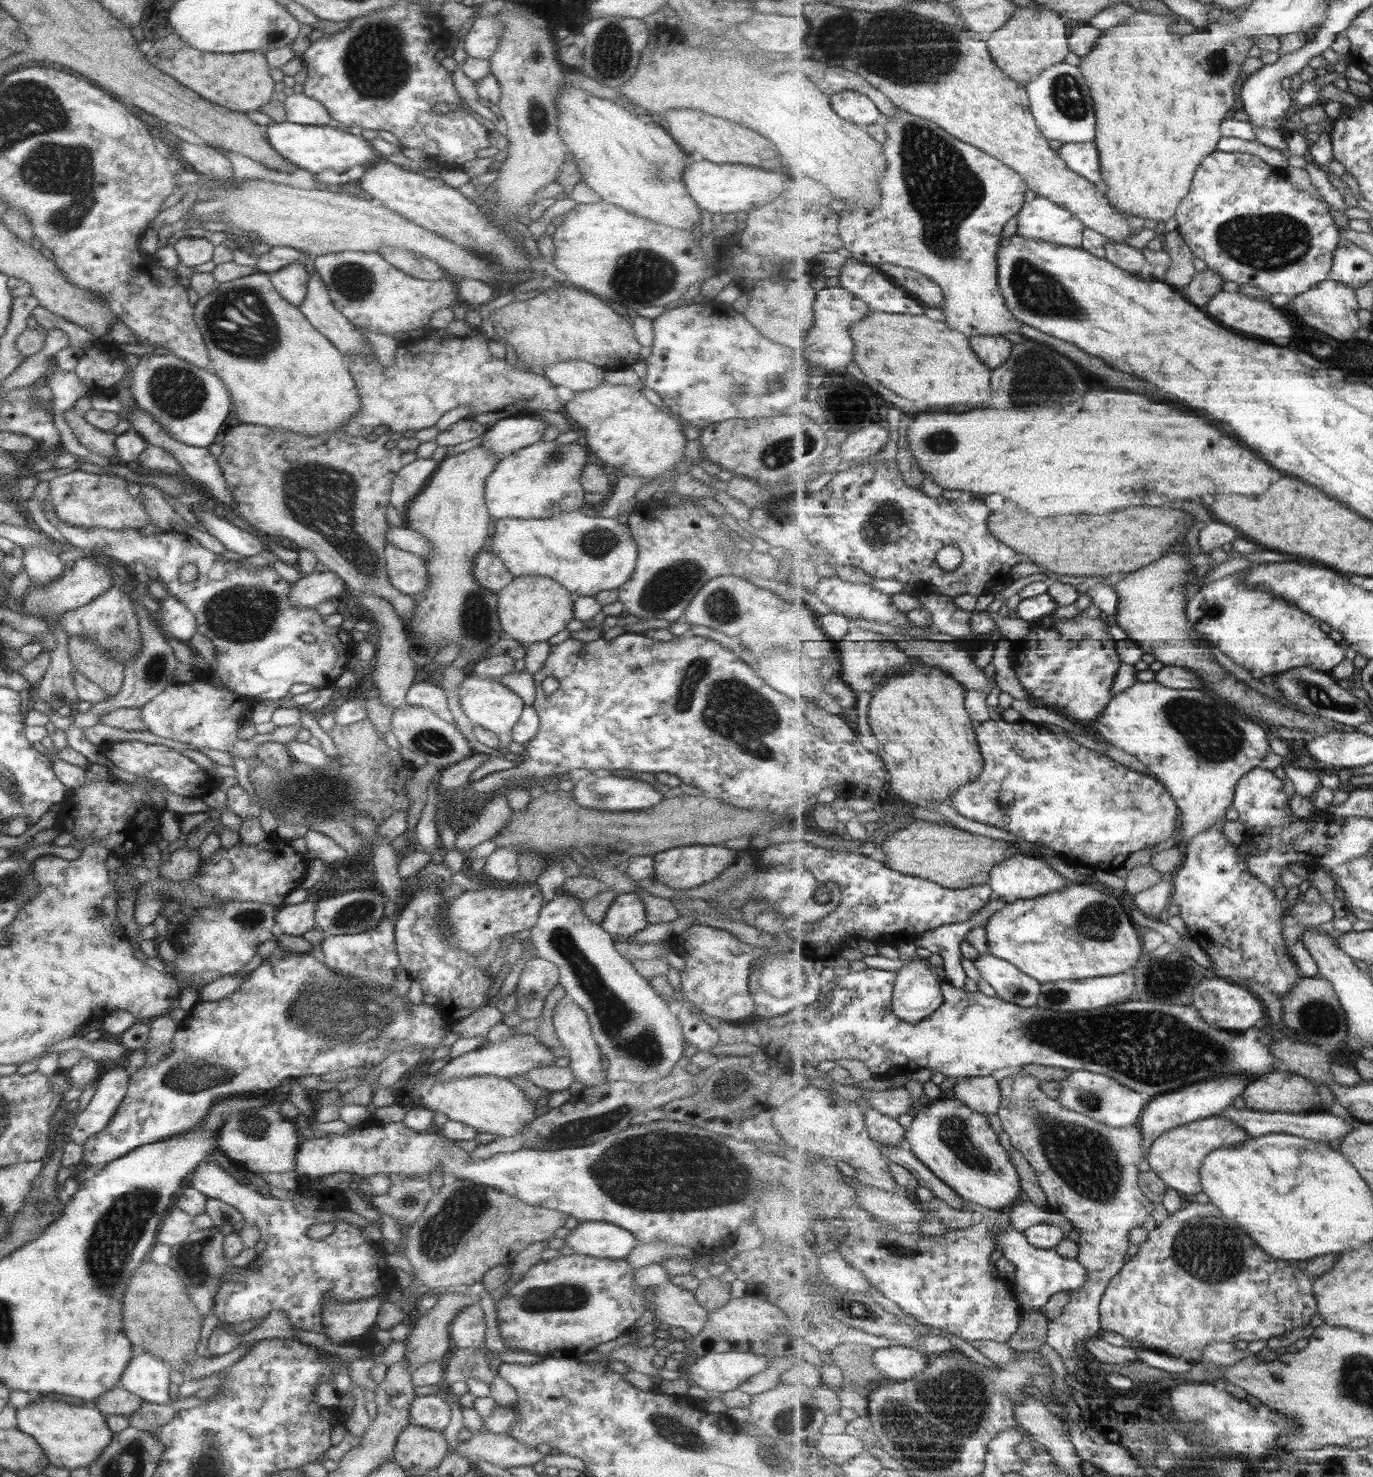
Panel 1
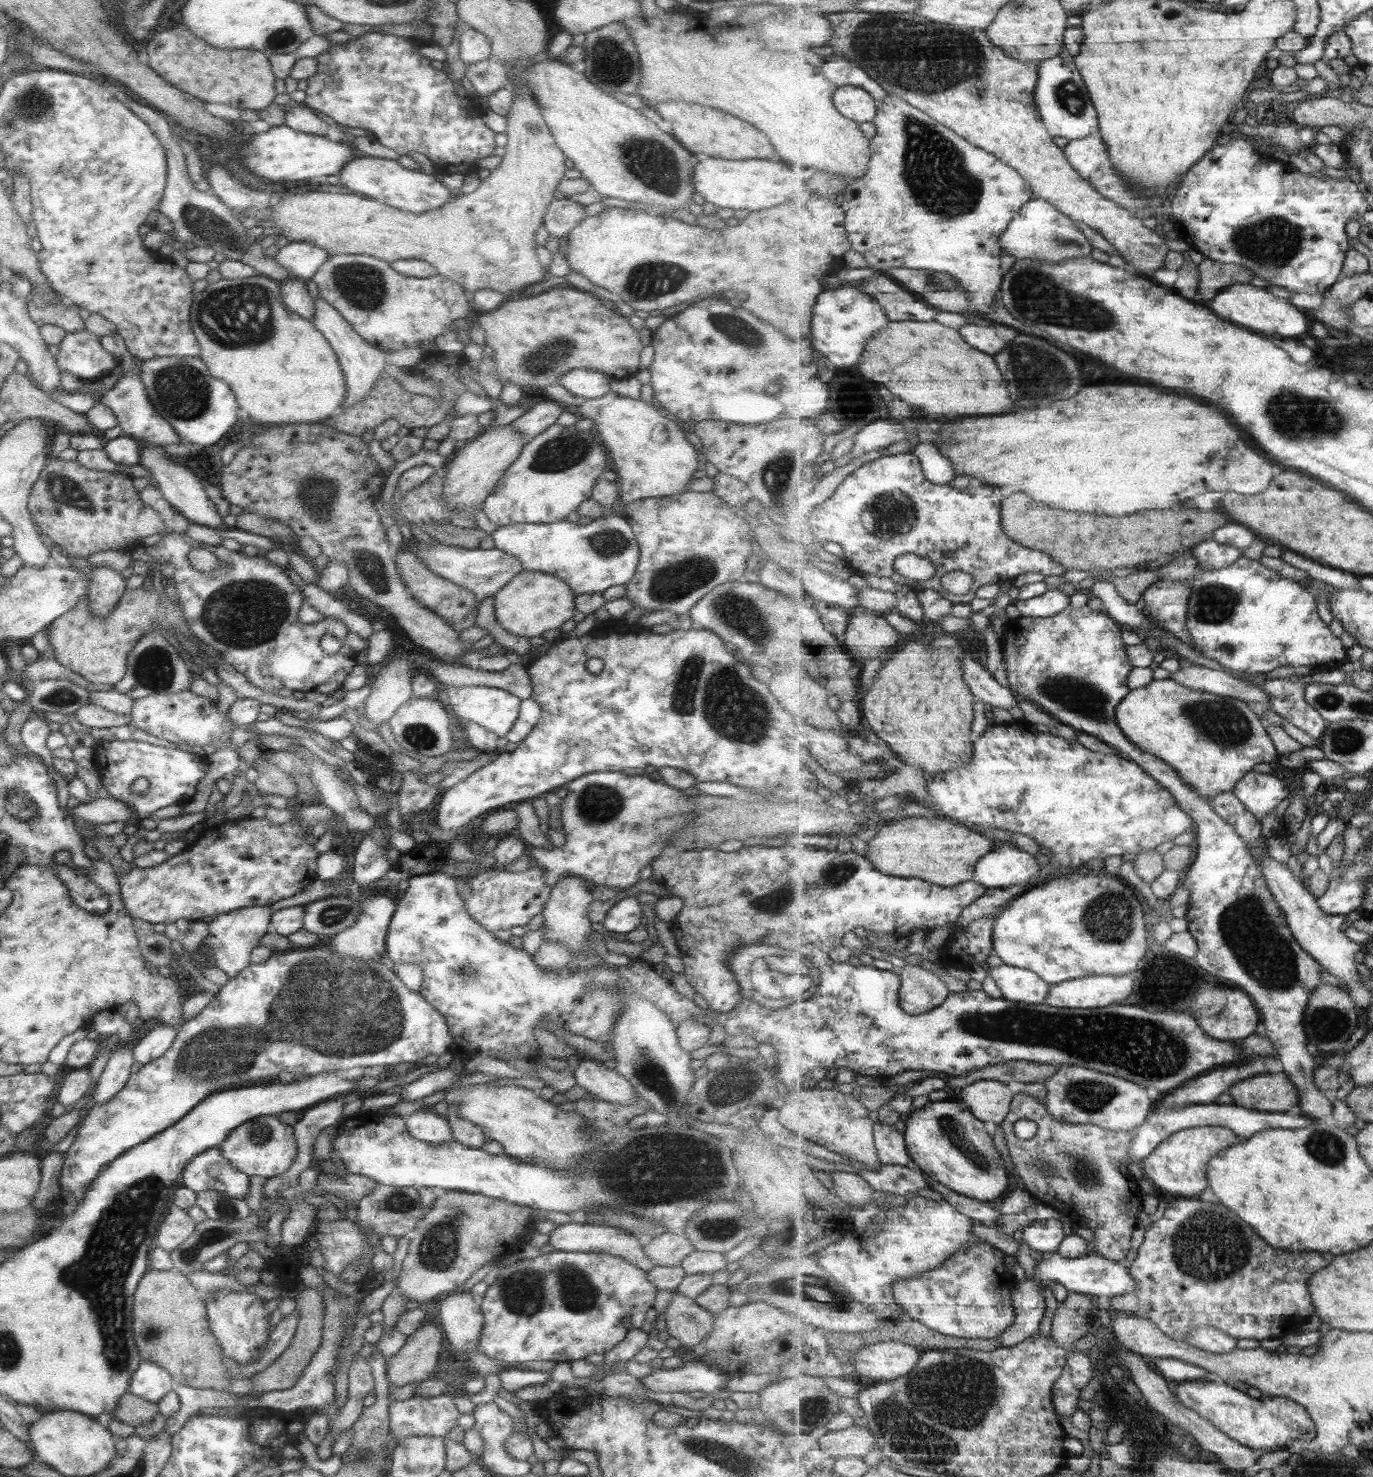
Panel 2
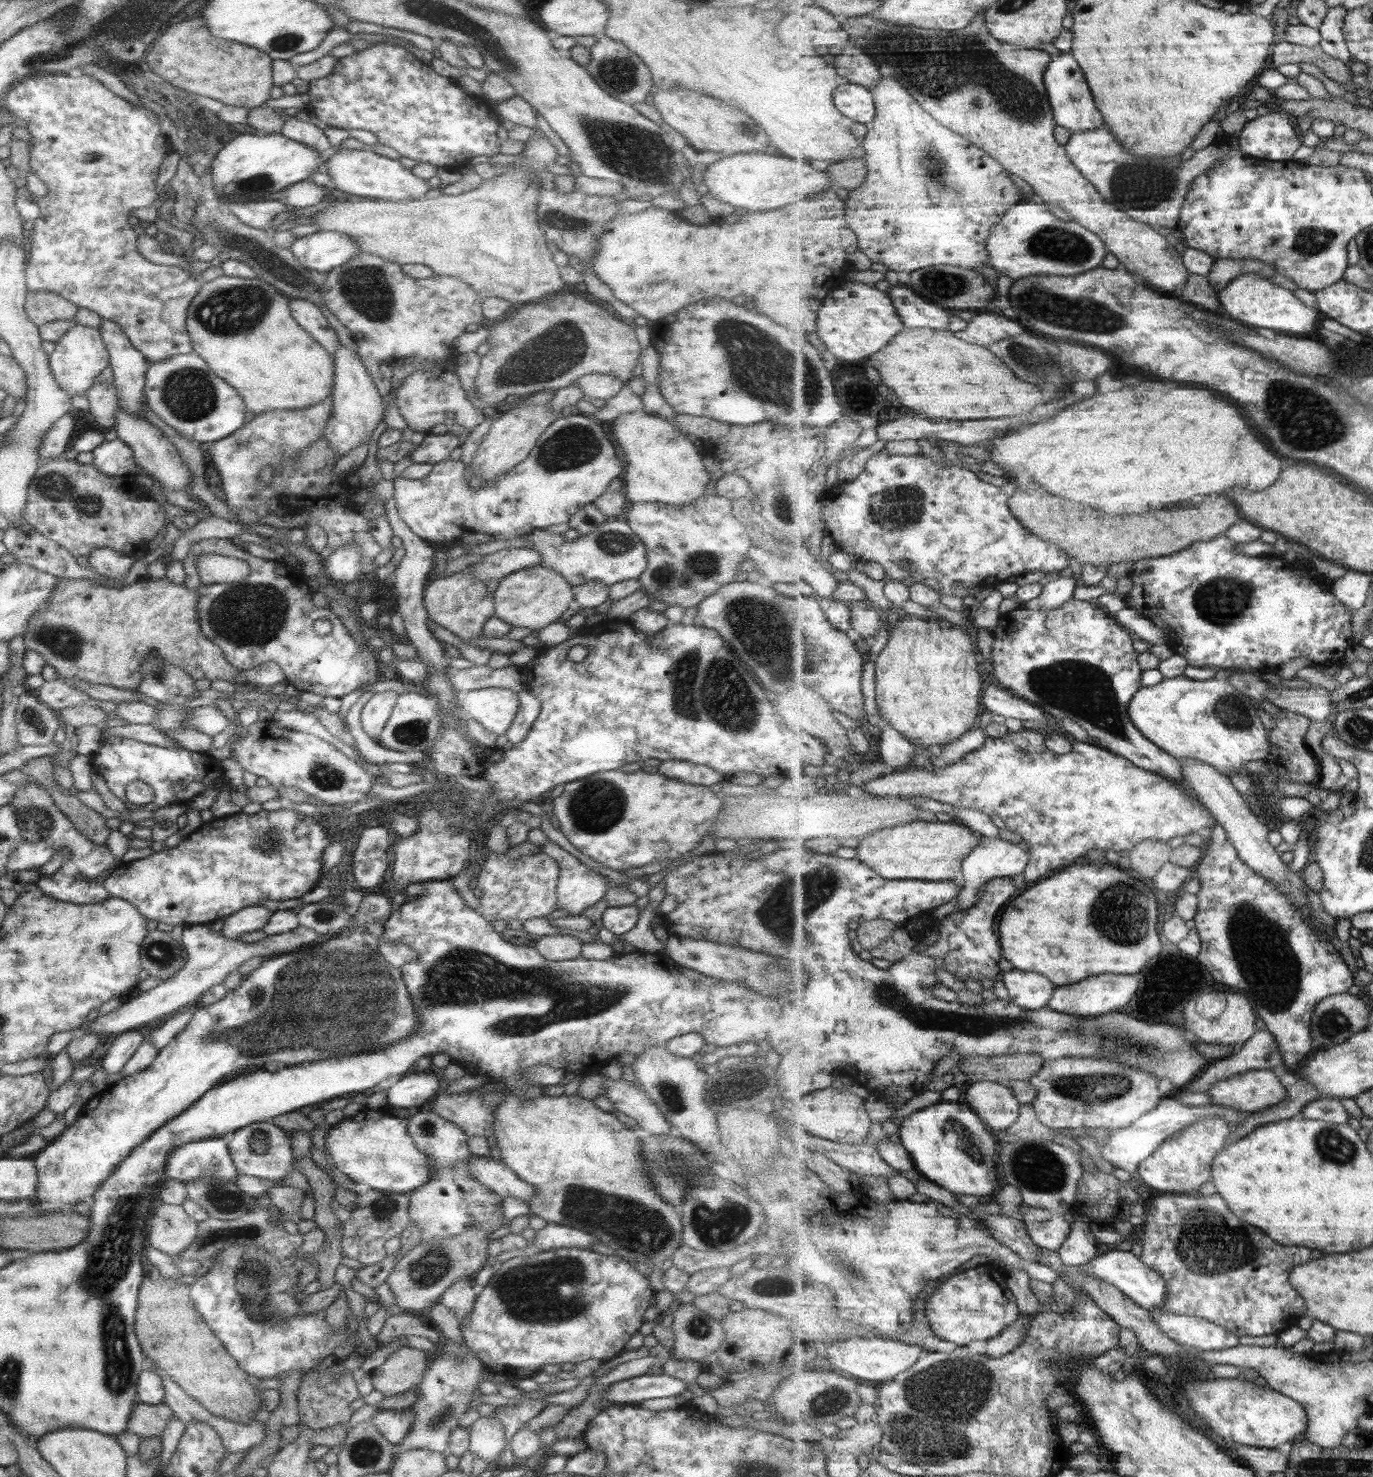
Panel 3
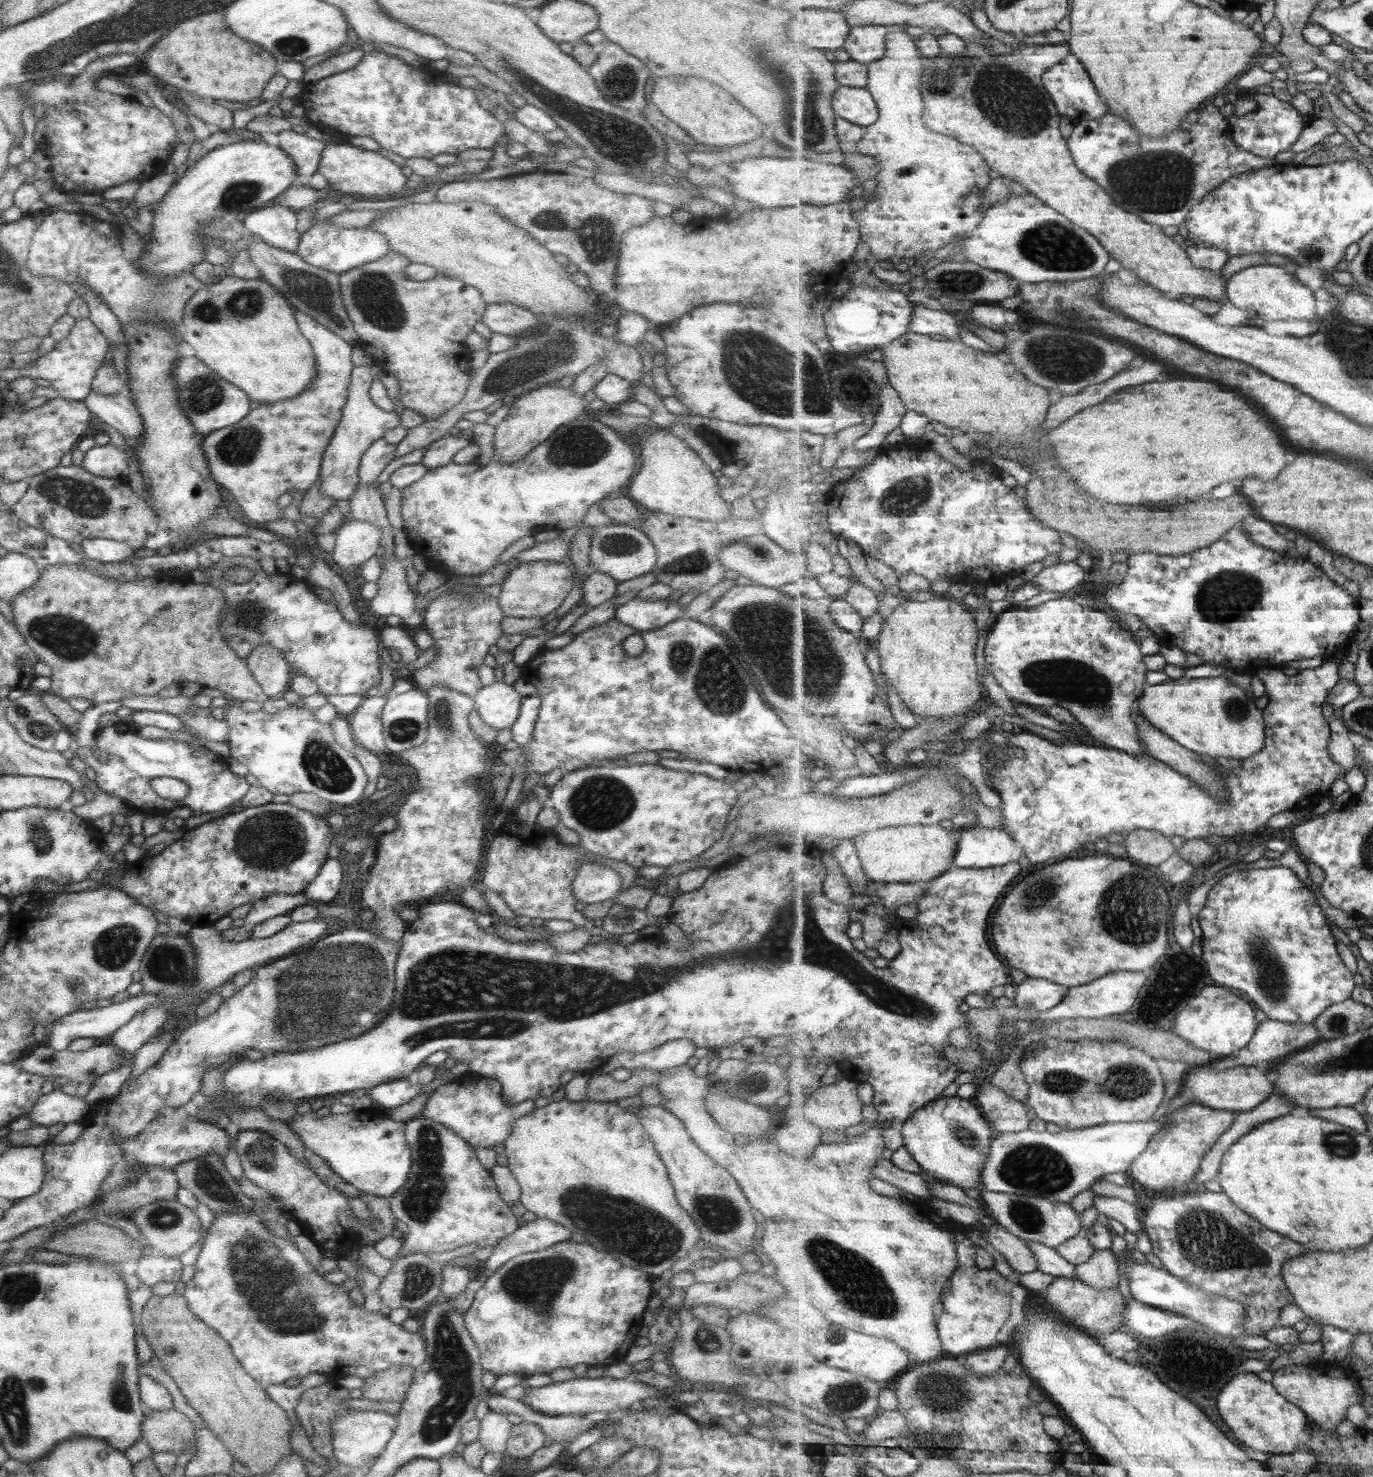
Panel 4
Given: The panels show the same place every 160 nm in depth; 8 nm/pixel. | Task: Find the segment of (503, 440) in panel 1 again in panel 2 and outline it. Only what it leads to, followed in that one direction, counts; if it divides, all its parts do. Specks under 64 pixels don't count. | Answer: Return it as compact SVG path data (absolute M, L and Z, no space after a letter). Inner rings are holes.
M543 397L542 401L535 403L525 414L513 420L511 425L522 436L523 442L529 442L534 436L553 425L563 409L563 405Z

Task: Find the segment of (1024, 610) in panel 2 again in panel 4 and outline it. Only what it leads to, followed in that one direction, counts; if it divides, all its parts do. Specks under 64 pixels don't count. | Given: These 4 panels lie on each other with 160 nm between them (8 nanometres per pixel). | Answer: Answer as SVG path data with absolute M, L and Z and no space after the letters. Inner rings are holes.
M1069 561L1062 564L1051 565L1037 576L1037 584L1045 592L1063 592L1069 594L1073 588L1077 588L1083 578L1085 578L1085 569L1081 568L1075 561Z

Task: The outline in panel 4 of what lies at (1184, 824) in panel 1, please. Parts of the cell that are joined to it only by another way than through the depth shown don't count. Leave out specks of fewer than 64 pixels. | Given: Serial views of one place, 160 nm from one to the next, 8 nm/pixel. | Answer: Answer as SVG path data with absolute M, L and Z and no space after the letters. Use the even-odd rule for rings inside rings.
M1178 678L1166 683L1149 685L1138 698L1137 709L1140 715L1167 736L1182 744L1185 748L1213 758L1235 758L1239 761L1252 758L1266 746L1266 721L1264 709L1255 705L1255 698L1249 690L1237 686L1231 678Z

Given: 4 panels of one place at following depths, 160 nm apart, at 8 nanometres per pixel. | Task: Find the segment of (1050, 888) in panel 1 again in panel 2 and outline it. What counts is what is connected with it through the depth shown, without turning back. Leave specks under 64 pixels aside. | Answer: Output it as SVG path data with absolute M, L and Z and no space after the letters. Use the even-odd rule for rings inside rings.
M1012 842L999 843L979 860L974 882L985 889L1007 889L1025 885L1041 872L1038 858L1019 850Z

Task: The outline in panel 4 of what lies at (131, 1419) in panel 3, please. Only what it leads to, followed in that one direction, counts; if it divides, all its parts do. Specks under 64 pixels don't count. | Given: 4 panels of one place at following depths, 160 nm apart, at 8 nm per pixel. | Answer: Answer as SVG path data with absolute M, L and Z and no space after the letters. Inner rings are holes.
M175 1409L149 1411L143 1413L140 1424L140 1440L147 1444L153 1453L167 1452L179 1456L187 1447L195 1450L195 1433L191 1421Z

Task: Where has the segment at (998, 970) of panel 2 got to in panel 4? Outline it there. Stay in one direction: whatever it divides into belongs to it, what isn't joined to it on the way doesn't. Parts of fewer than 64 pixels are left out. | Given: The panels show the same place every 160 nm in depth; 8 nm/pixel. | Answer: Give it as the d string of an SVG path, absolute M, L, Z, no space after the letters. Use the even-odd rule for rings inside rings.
M1027 978L1016 985L1015 1005L1027 1012L1047 1012L1063 1002L1070 987L1042 978Z

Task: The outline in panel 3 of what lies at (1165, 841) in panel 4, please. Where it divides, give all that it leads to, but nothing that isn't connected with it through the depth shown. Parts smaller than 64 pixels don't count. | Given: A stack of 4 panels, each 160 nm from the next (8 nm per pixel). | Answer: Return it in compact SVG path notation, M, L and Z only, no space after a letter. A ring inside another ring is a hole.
M1147 840L1136 845L1128 855L1130 871L1150 883L1171 861L1173 850L1169 844L1162 841Z

